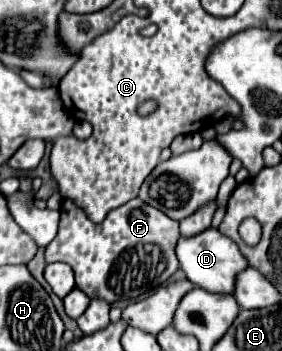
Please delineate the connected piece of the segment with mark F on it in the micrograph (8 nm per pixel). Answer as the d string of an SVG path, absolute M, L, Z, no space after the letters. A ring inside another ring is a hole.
M66 198L60 206L58 234L46 246L44 260L46 264L70 264L76 276L76 288L80 288L88 298L114 304L116 300L140 298L142 294L164 284L180 268L176 258L178 238L178 222L170 220L140 198L112 210L102 224L90 222L86 212Z

